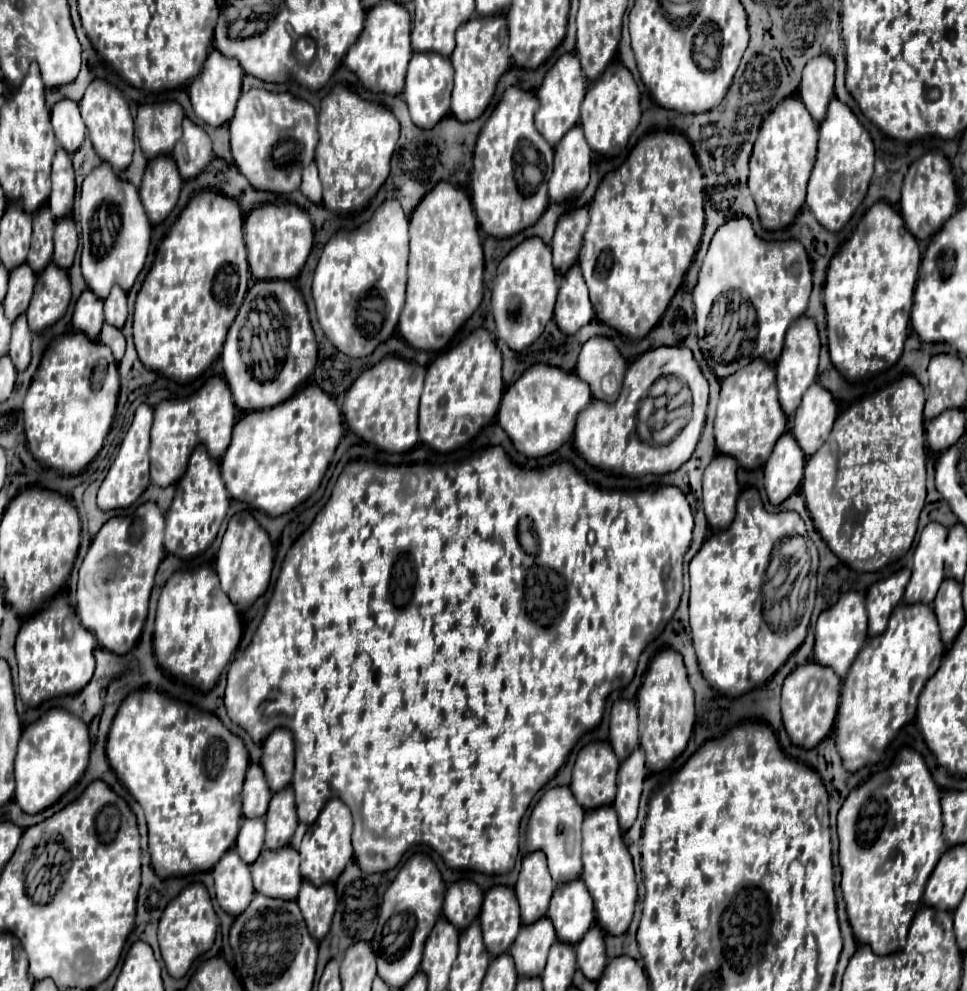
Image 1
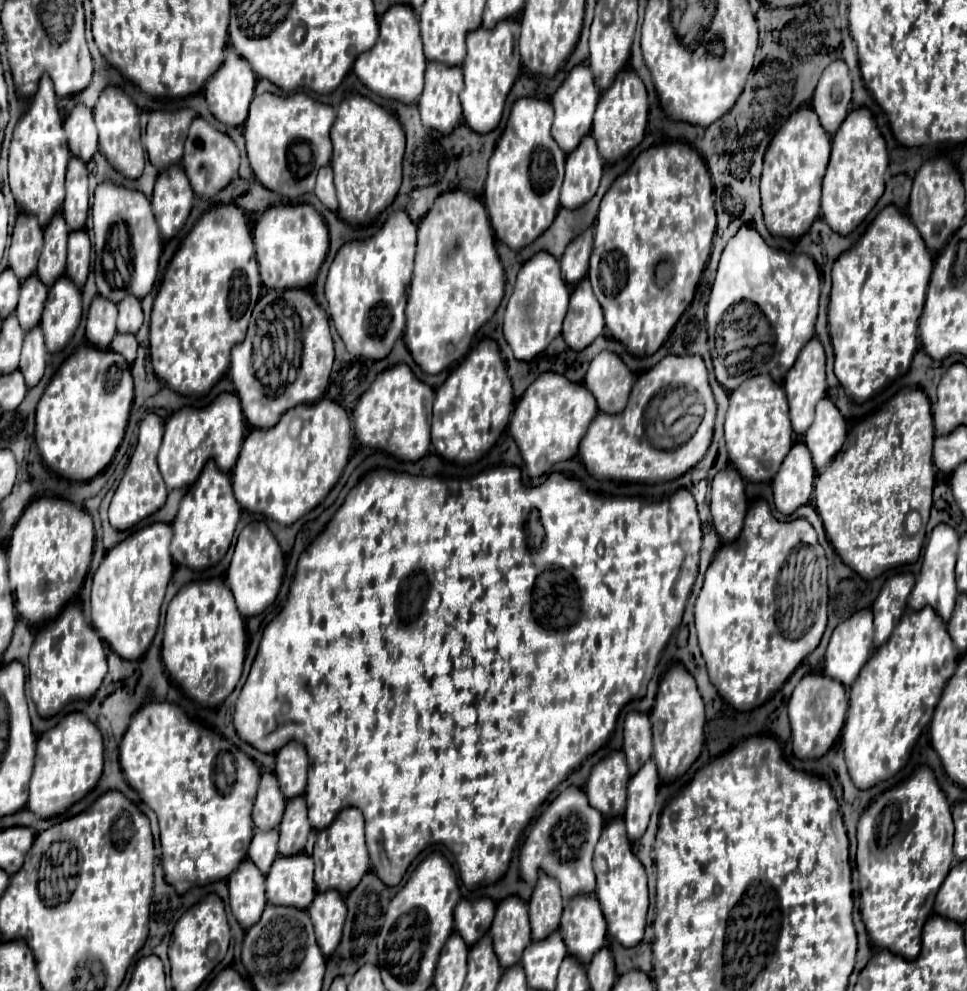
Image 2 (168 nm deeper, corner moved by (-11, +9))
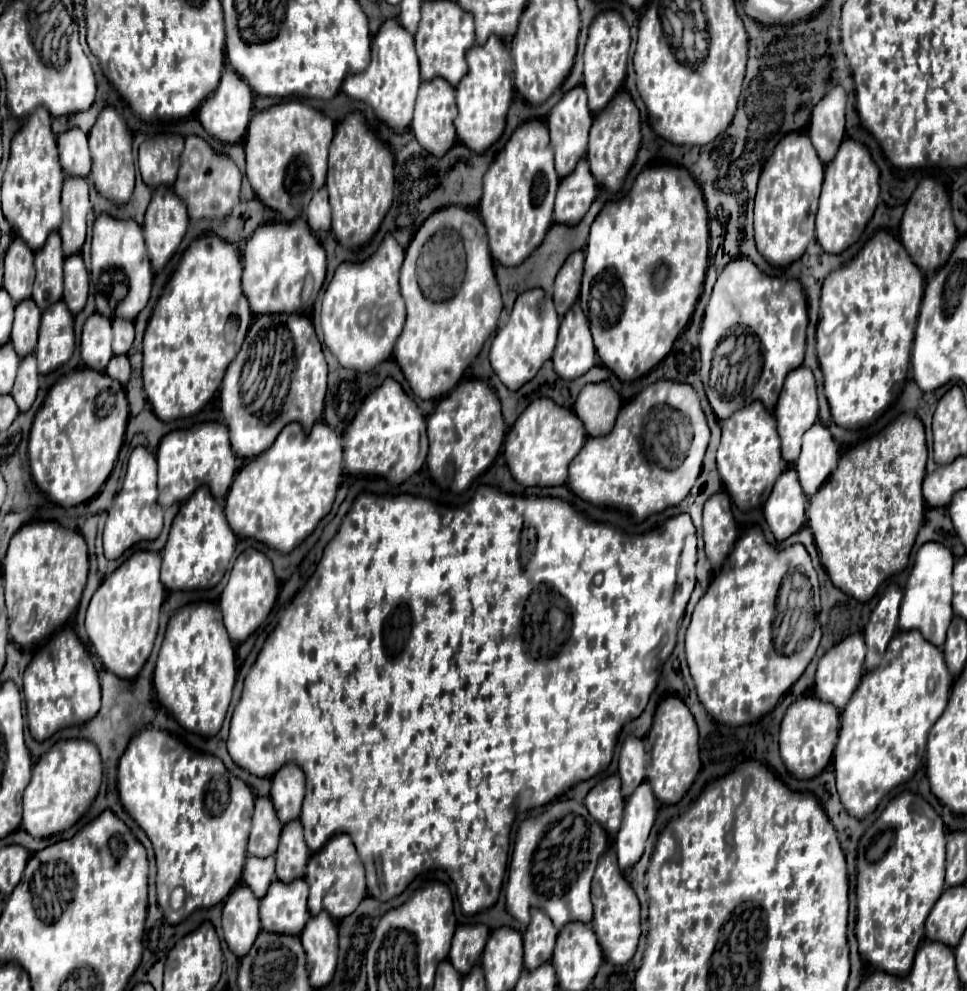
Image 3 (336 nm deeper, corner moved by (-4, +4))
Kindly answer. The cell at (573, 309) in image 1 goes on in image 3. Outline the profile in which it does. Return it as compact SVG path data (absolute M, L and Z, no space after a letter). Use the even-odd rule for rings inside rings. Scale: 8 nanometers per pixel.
M576 303L562 319L558 343L552 355L554 371L566 381L574 381L598 365L598 355L592 343L588 321Z

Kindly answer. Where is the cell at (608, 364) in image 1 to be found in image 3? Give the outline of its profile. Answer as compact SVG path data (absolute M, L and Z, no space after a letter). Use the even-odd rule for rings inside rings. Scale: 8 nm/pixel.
M610 383L586 385L576 399L574 413L584 423L586 435L608 435L612 431L622 401Z

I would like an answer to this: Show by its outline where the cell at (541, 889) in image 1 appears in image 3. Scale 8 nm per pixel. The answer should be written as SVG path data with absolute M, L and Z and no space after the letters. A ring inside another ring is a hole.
M532 909L532 921L524 933L524 969L534 971L536 967L552 959L558 929L552 925L548 915L540 909Z

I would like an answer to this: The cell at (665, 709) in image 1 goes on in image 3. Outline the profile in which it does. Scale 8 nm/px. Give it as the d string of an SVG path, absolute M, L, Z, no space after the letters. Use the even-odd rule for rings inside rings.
M676 695L666 697L656 709L654 725L644 743L648 749L646 781L652 785L652 791L662 805L676 805L688 793L700 771L698 727L686 703L680 701Z

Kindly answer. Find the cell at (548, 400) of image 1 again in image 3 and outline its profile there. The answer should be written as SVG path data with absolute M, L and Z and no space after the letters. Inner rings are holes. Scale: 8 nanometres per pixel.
M536 399L516 419L504 441L504 457L512 477L522 487L556 487L564 485L568 477L568 465L578 455L586 441L586 431L580 419L568 409L558 407L550 399Z

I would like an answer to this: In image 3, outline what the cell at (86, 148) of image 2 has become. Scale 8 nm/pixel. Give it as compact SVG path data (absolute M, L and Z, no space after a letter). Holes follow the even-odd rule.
M70 129L58 137L60 165L62 171L70 177L88 177L90 175L90 151L88 137L80 129Z

